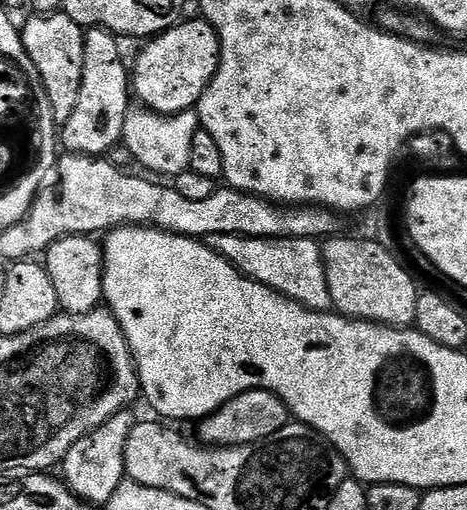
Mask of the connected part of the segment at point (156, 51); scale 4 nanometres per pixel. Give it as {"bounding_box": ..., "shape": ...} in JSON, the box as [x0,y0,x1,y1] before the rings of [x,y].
{"bounding_box":[131,17,221,115],"shape":[[[204,17],[186,18],[177,26],[167,29],[161,35],[152,36],[144,44],[145,47],[137,55],[137,60],[131,63],[131,91],[142,108],[154,111],[160,115],[178,115],[181,111],[192,111],[209,88],[209,82],[221,64],[221,42],[215,29]]]}

